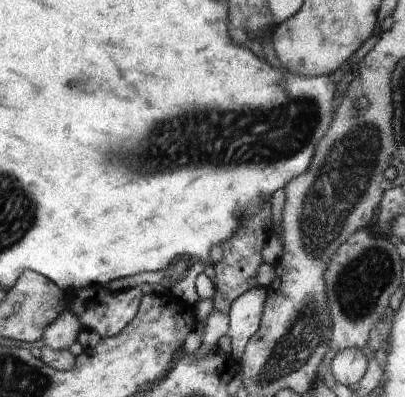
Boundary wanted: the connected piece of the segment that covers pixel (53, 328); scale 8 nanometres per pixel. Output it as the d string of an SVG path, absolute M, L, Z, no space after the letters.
M64 310L51 326L43 330L43 342L51 350L67 350L77 342L77 336L84 327L79 324L79 318Z

